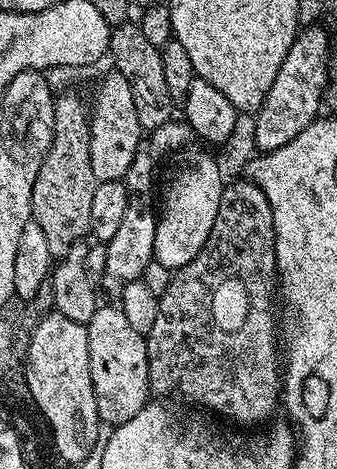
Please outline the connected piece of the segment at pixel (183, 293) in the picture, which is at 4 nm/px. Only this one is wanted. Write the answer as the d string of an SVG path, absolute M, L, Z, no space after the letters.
M251 179L230 181L229 188L235 191L235 200L243 208L224 206L217 210L217 222L213 222L213 230L209 230L209 238L205 238L205 246L185 266L174 269L169 282L169 290L159 297L157 318L153 321L153 330L146 332L147 353L149 354L149 382L152 393L159 398L167 398L170 392L176 392L188 400L186 403L200 404L235 424L259 424L271 416L271 408L279 408L281 404L281 360L275 357L275 320L271 317L271 291L277 288L277 269L275 267L275 223L273 210L269 208L269 198L261 195L259 188Z

